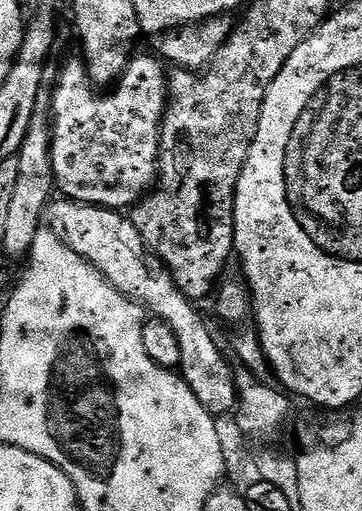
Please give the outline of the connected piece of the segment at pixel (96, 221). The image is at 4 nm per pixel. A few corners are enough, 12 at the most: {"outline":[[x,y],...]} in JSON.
{"outline":[[56,198],[47,223],[178,334],[179,375],[217,418],[233,365],[123,211]]}

